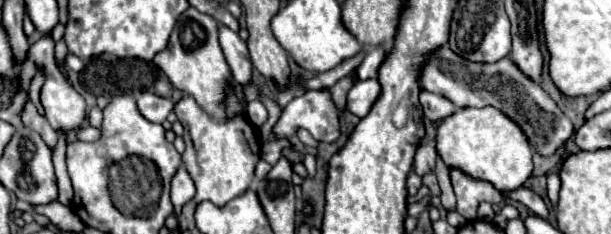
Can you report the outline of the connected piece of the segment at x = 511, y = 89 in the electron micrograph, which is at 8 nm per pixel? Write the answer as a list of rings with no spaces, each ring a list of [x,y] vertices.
[[[444,45],[430,55],[426,67],[420,73],[420,85],[426,91],[450,99],[456,107],[490,105],[500,109],[508,119],[512,119],[522,129],[532,151],[536,151],[542,157],[554,155],[556,149],[564,145],[574,133],[572,121],[562,113],[562,109],[554,103],[554,99],[536,81],[524,75],[510,57],[504,57],[498,63],[472,63],[452,53],[450,47]]]

